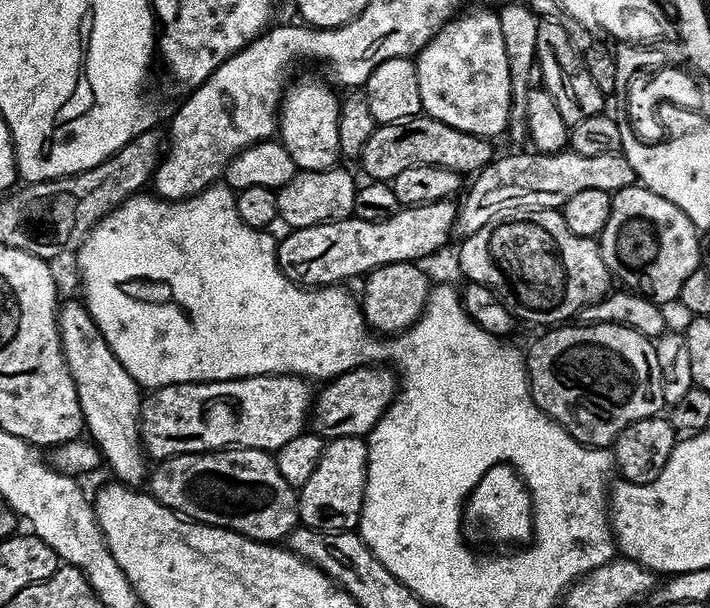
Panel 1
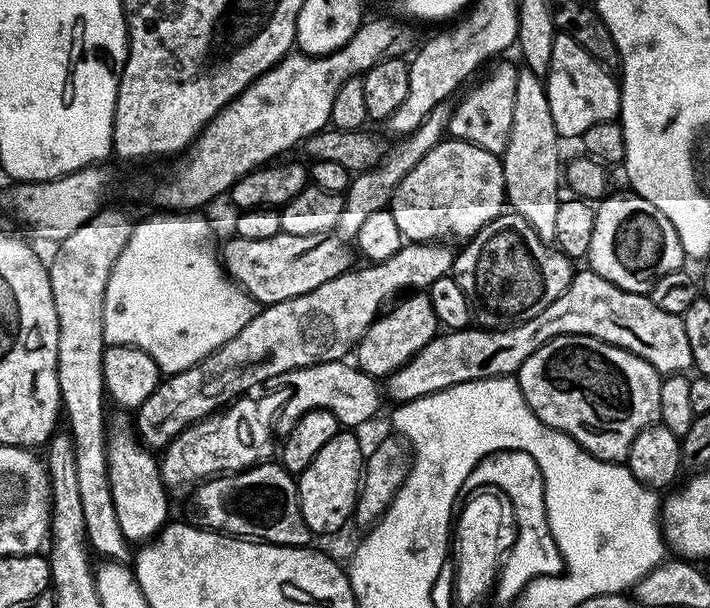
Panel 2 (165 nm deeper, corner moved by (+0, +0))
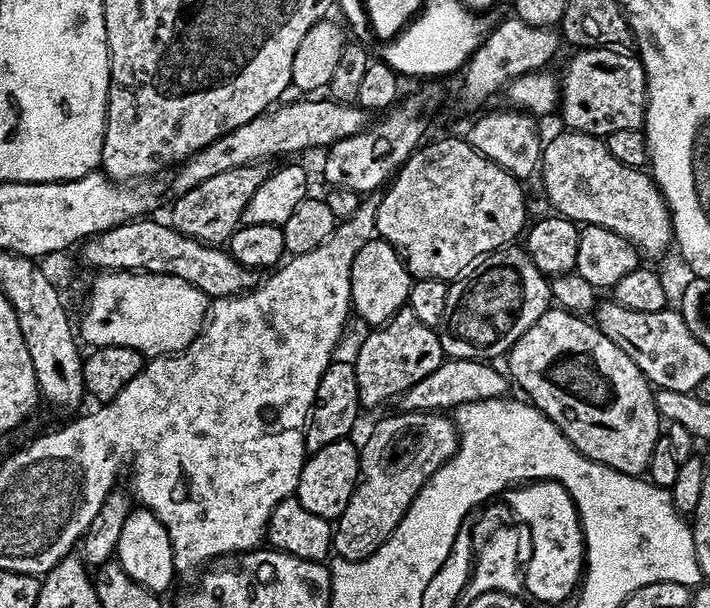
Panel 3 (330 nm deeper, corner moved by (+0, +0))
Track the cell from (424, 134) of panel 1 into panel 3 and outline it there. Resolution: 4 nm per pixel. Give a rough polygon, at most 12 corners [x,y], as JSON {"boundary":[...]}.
{"boundary":[[234,166],[179,193],[167,223],[227,245],[273,171]]}

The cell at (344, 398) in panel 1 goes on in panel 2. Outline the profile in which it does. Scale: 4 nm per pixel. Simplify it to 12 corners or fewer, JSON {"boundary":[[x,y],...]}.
{"boundary":[[577,271],[521,324],[441,331],[386,377],[397,405],[515,377],[559,336],[692,368],[683,316]]}

